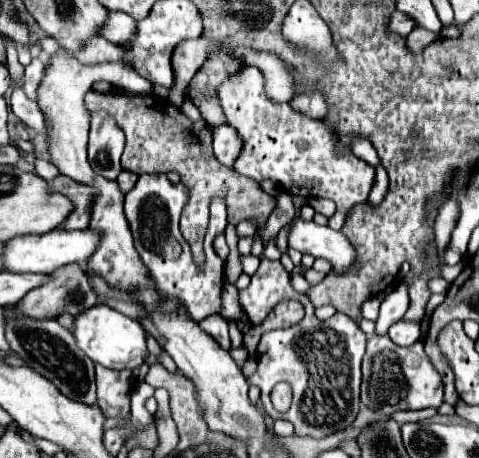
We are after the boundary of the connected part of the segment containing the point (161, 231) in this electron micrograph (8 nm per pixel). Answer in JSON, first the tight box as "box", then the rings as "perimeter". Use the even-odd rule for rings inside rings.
{"box":[124,175,228,321],"perimeter":[[[140,175],[134,189],[126,193],[124,211],[132,229],[134,247],[156,285],[156,293],[162,299],[176,299],[192,321],[202,321],[204,317],[218,313],[222,305],[220,293],[224,285],[224,261],[214,253],[213,241],[228,225],[227,209],[223,199],[212,199],[209,226],[203,242],[206,260],[202,267],[198,267],[198,263],[194,263],[190,245],[186,243],[186,239],[182,239],[182,233],[178,229],[178,219],[188,199],[186,187],[182,183],[173,185],[167,175]]]}

